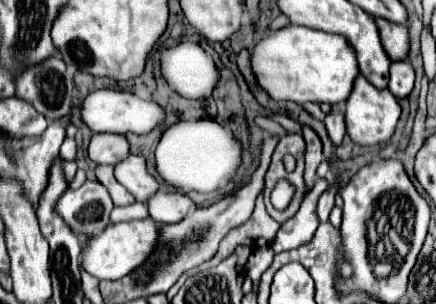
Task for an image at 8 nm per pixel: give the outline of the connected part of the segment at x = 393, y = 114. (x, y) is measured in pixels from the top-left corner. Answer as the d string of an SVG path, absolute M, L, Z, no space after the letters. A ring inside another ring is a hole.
M357 77L351 97L347 99L347 113L345 113L345 123L347 123L347 135L363 147L373 147L373 145L387 145L395 133L397 121L401 117L401 107L397 99L391 95L389 89L377 89L373 87L365 77Z

